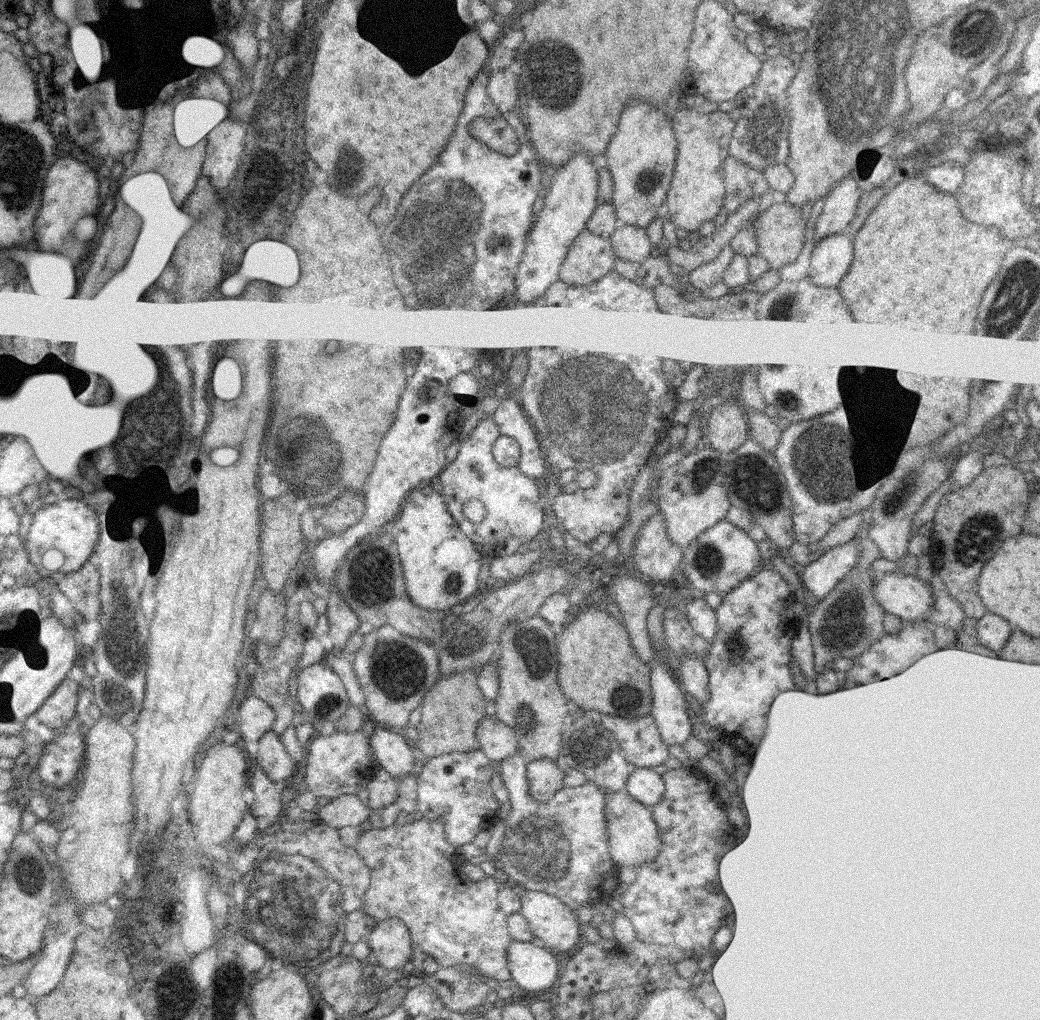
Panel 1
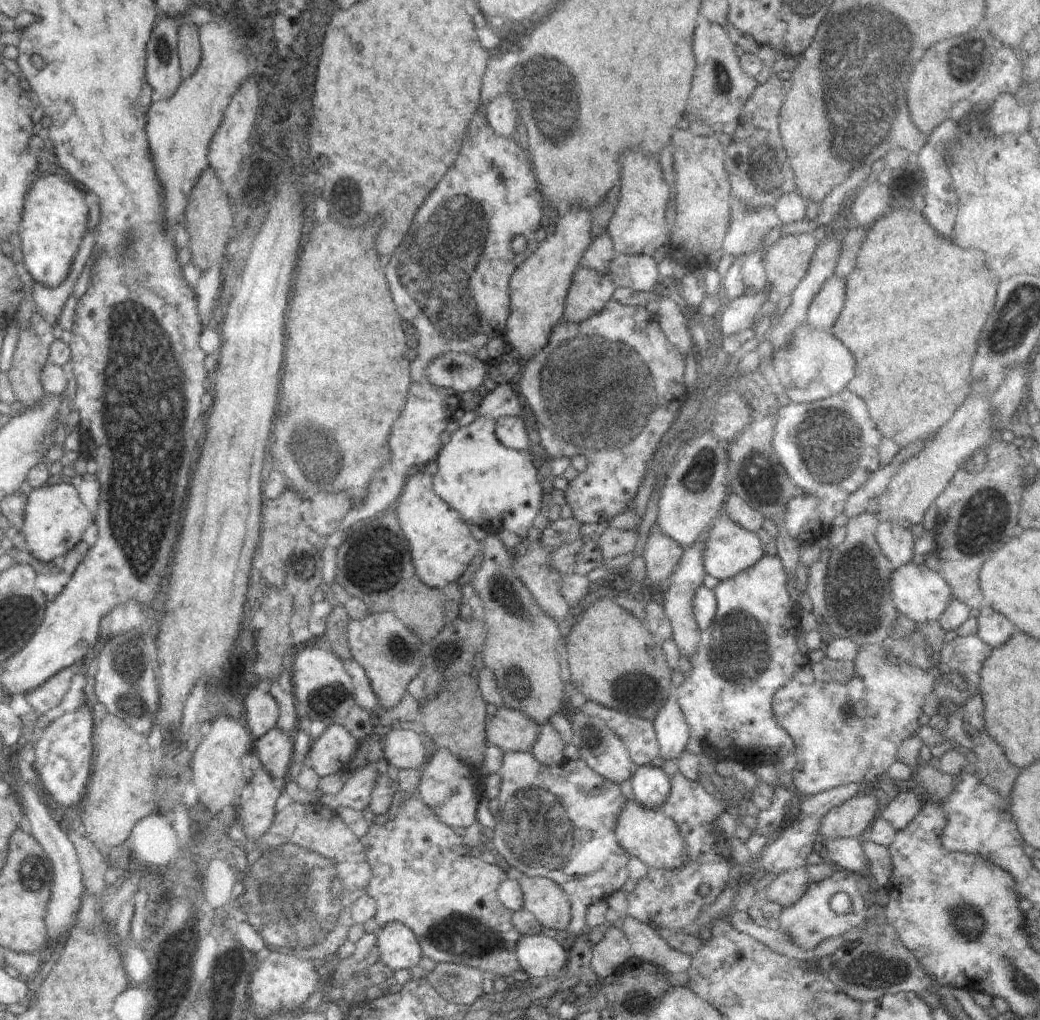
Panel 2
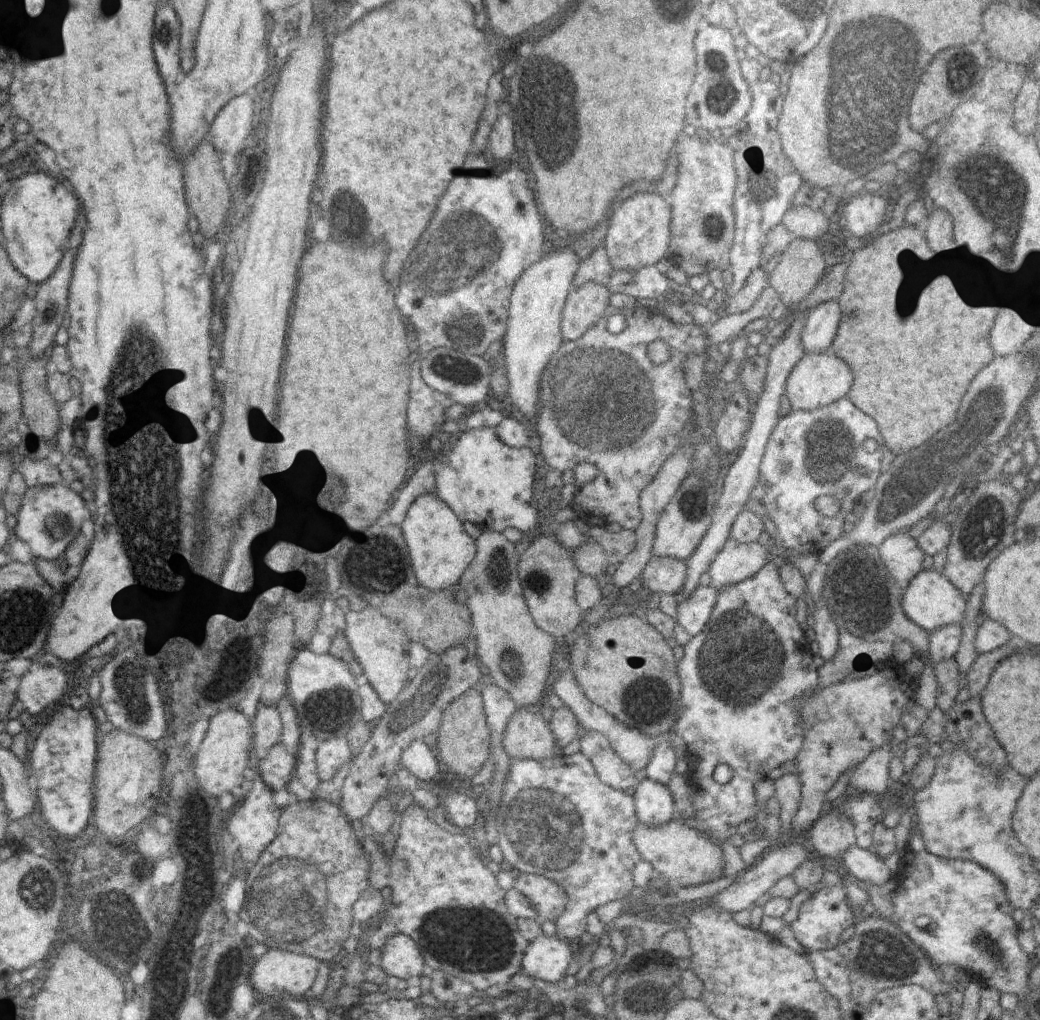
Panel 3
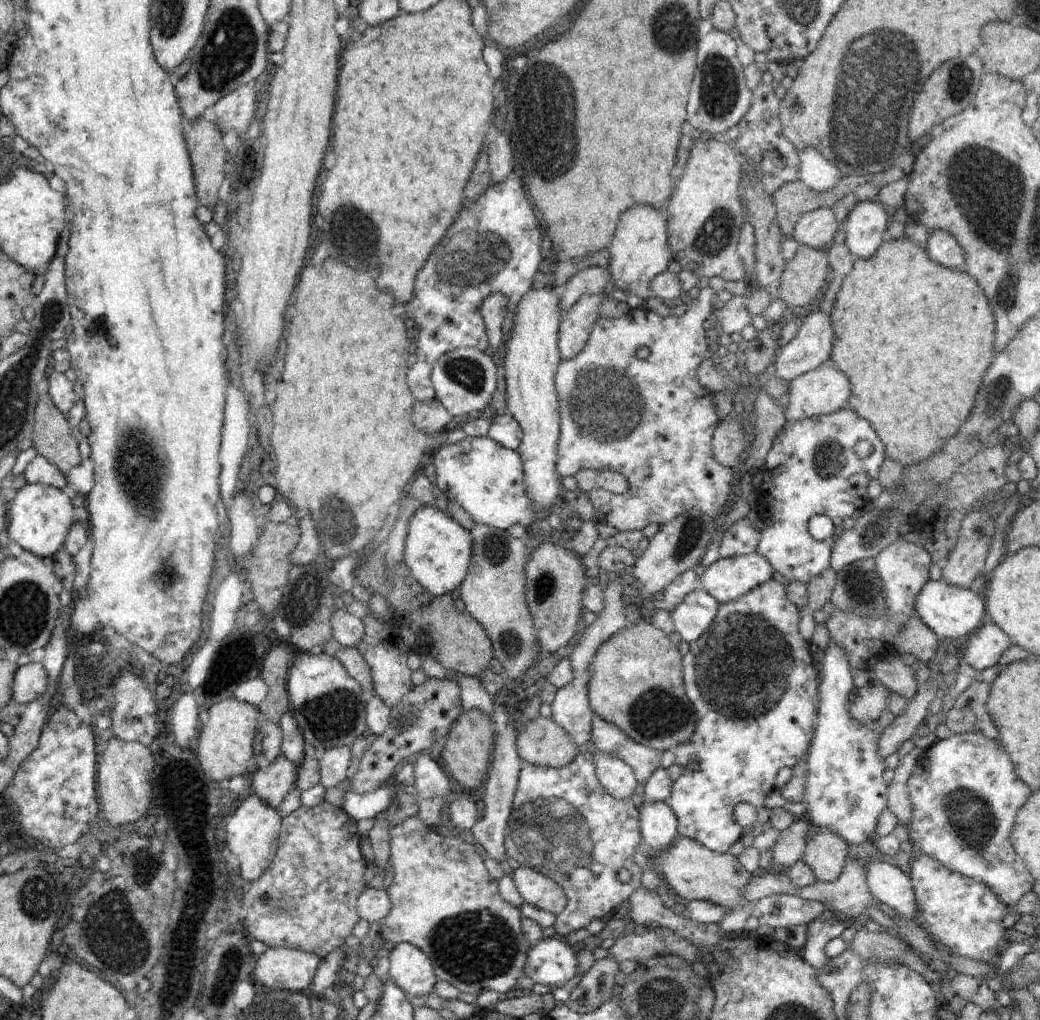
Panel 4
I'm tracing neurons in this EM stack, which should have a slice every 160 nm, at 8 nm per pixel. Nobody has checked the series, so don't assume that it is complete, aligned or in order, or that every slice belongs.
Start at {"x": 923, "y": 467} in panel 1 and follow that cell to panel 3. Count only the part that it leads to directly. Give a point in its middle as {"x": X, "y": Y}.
{"x": 904, "y": 558}

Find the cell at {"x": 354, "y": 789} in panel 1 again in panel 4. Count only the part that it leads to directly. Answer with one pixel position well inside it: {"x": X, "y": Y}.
{"x": 335, "y": 764}

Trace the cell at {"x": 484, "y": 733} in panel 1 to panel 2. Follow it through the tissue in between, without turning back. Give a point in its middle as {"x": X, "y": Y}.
{"x": 509, "y": 730}

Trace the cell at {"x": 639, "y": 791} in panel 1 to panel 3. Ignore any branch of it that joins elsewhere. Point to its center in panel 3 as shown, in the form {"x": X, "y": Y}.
{"x": 655, "y": 806}

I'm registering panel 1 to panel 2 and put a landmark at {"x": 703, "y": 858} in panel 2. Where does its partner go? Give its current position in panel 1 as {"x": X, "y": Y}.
{"x": 702, "y": 871}

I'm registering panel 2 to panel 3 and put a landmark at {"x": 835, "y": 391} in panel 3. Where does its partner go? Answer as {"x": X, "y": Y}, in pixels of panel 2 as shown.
{"x": 835, "y": 391}

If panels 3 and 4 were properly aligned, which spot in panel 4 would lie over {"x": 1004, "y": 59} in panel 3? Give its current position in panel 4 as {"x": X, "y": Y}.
{"x": 1004, "y": 59}

